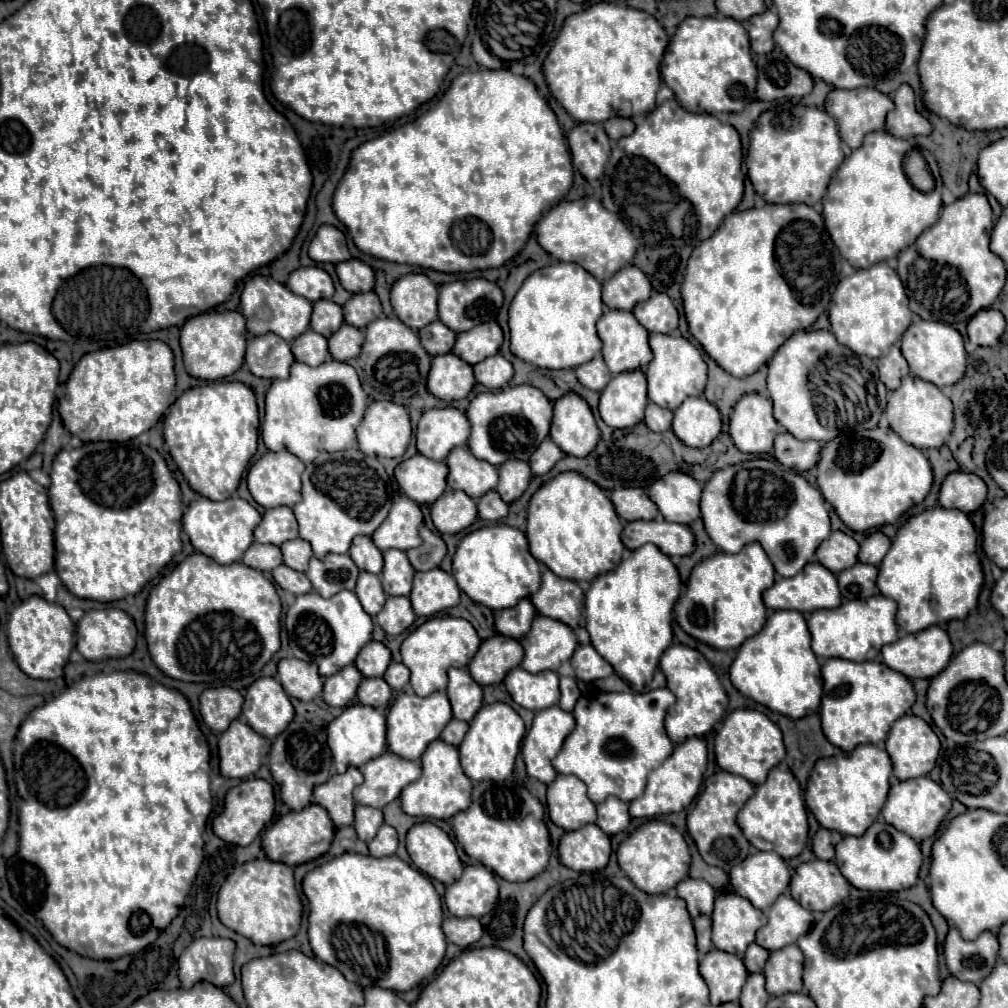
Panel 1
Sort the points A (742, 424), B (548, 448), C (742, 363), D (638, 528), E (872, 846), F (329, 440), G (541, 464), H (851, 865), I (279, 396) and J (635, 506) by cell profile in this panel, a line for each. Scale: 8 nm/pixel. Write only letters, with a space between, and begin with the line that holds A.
A
B G
C
D
E H
F I
J

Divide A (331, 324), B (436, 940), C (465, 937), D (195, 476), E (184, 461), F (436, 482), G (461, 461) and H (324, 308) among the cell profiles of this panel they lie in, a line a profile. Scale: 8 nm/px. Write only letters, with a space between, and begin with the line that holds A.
A H
B
C
D E
F
G

